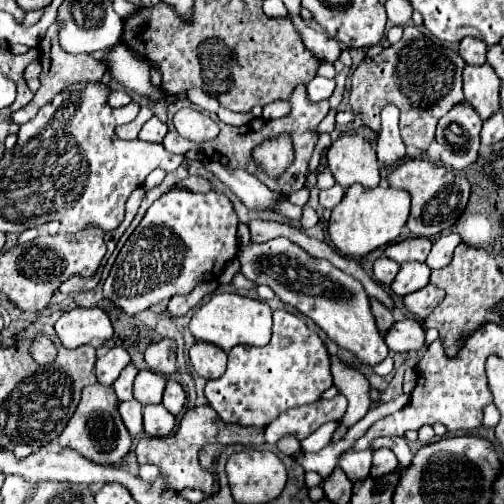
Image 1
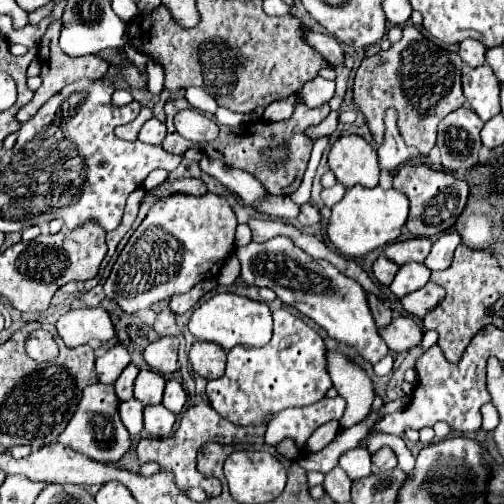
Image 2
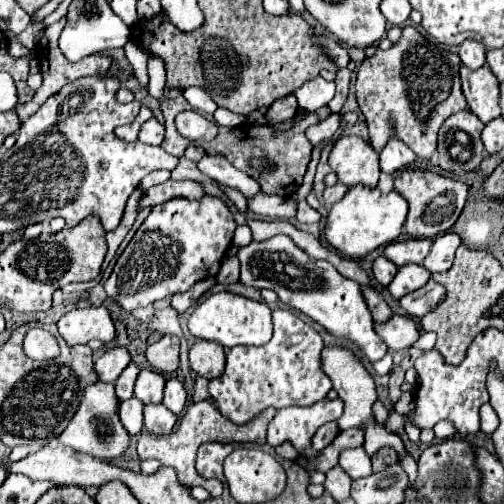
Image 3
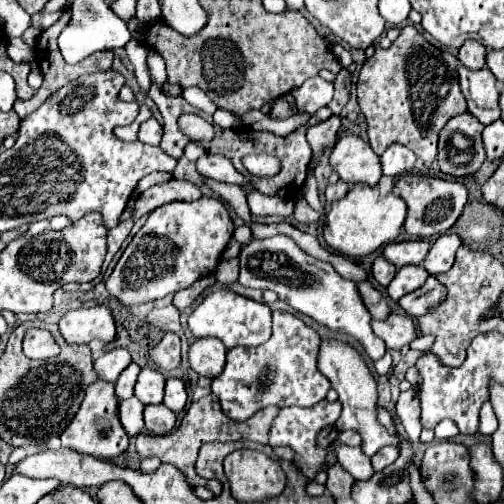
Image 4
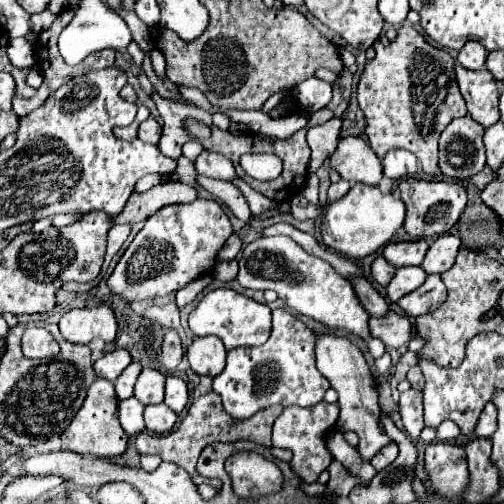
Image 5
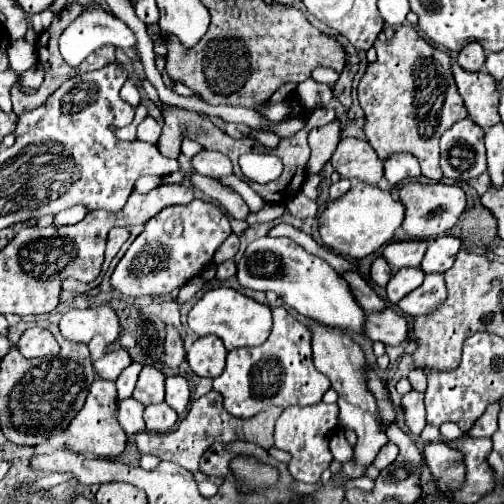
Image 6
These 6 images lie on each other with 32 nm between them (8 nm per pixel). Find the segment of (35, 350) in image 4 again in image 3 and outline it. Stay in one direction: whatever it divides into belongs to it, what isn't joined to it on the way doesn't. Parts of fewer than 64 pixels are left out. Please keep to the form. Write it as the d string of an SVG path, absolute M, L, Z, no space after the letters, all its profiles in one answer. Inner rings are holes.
M32 328L24 340L24 352L32 360L52 360L58 356L60 348L56 338L44 328Z

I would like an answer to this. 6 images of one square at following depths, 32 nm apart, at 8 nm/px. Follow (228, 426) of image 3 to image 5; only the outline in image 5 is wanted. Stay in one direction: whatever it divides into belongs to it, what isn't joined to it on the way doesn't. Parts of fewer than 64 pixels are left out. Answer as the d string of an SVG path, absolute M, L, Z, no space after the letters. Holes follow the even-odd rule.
M210 392L210 394L204 394L200 396L198 400L194 400L188 408L188 414L184 416L184 420L180 422L178 430L172 430L168 434L150 434L150 432L140 432L136 436L136 448L142 456L146 454L156 454L160 456L164 462L172 462L180 468L184 468L194 484L210 484L214 486L216 490L220 490L222 482L220 480L206 480L202 478L198 472L196 472L196 460L200 456L200 450L212 442L236 442L236 440L252 440L252 442L258 442L262 446L270 446L270 432L272 432L272 422L278 418L278 414L282 412L280 406L272 406L272 408L266 408L266 410L260 410L256 416L248 418L248 420L232 420L224 408L222 408L222 402L220 402L220 396L216 392Z

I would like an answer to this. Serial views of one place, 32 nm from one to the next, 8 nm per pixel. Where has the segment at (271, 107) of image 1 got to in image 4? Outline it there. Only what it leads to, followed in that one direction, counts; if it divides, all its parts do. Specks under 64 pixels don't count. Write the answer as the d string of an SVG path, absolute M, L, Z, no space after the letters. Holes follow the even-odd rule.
M292 94L278 98L270 110L270 118L290 118L292 114L296 114L296 100Z

